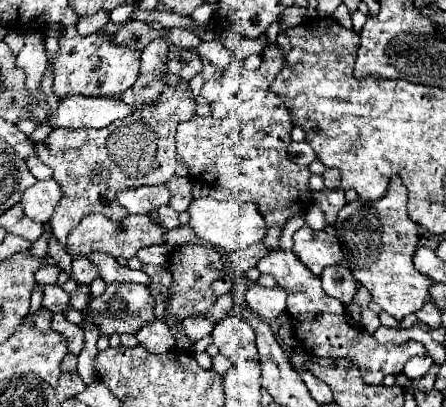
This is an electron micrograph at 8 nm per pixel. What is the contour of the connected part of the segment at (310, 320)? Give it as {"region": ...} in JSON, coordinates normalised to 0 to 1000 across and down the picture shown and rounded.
{"region":[[[612,614],[594,634],[576,644],[576,663],[585,673],[608,673],[617,693],[643,717],[643,767],[652,776],[652,796],[661,826],[679,860],[693,875],[711,880],[778,880],[791,899],[805,904],[814,939],[823,943],[854,943],[868,919],[899,919],[904,899],[926,875],[953,875],[957,860],[944,840],[917,835],[908,845],[850,845],[818,806],[796,806],[778,796],[774,762],[765,742],[738,732],[724,708],[720,688],[706,673],[684,663],[679,644],[652,614]]]}

